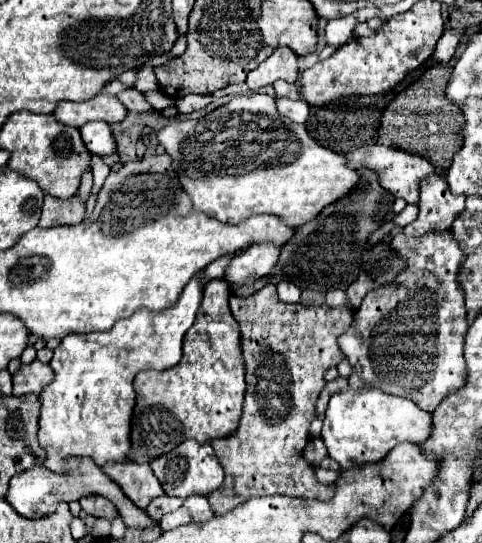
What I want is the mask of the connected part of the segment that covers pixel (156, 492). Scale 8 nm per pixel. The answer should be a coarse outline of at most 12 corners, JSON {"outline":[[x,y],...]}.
{"outline":[[149,464],[103,466],[143,510],[165,494]]}

